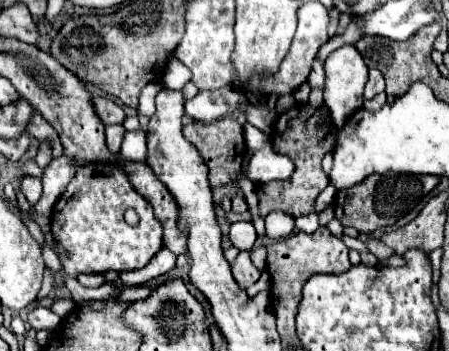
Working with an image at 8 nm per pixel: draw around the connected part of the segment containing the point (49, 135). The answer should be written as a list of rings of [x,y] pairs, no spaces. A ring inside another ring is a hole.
[[[35,113],[35,117],[31,119],[29,127],[27,127],[29,135],[33,135],[39,143],[47,141],[51,147],[51,157],[59,157],[59,153],[63,153],[63,145],[59,145],[59,135],[55,133],[55,129],[51,129],[51,125],[39,115]]]

